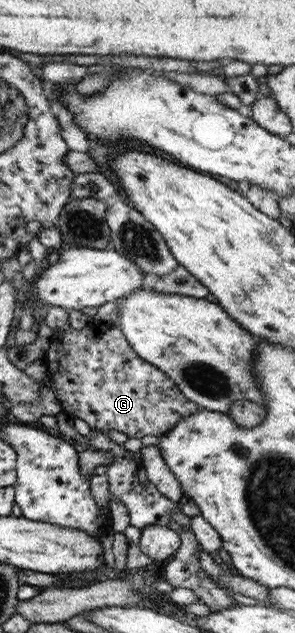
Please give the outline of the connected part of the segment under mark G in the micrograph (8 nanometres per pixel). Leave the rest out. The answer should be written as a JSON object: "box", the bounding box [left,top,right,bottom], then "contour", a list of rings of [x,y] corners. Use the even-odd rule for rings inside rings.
{"box":[42,319,200,438],"contour":[[[89,319],[84,328],[62,332],[60,341],[51,341],[42,354],[46,376],[52,382],[54,396],[60,403],[61,412],[72,419],[78,418],[92,430],[118,430],[127,438],[161,436],[185,416],[198,412],[200,408],[184,398],[180,389],[161,370],[140,358],[128,345],[116,324],[97,324]]]}

